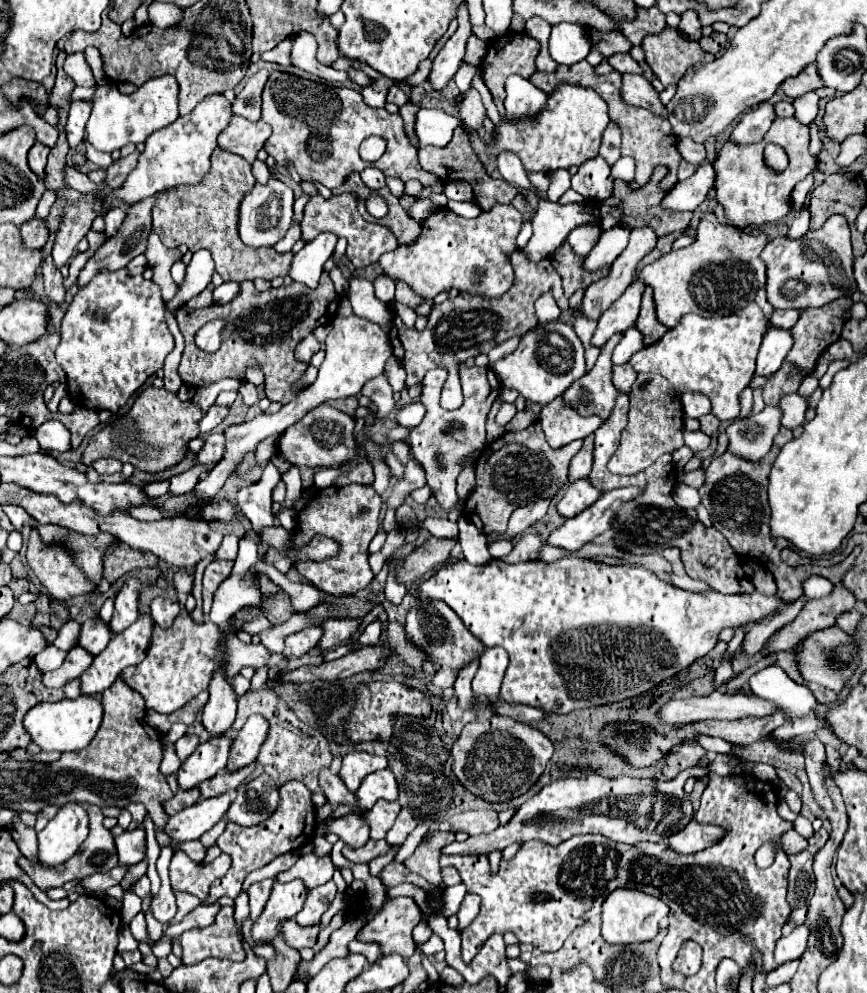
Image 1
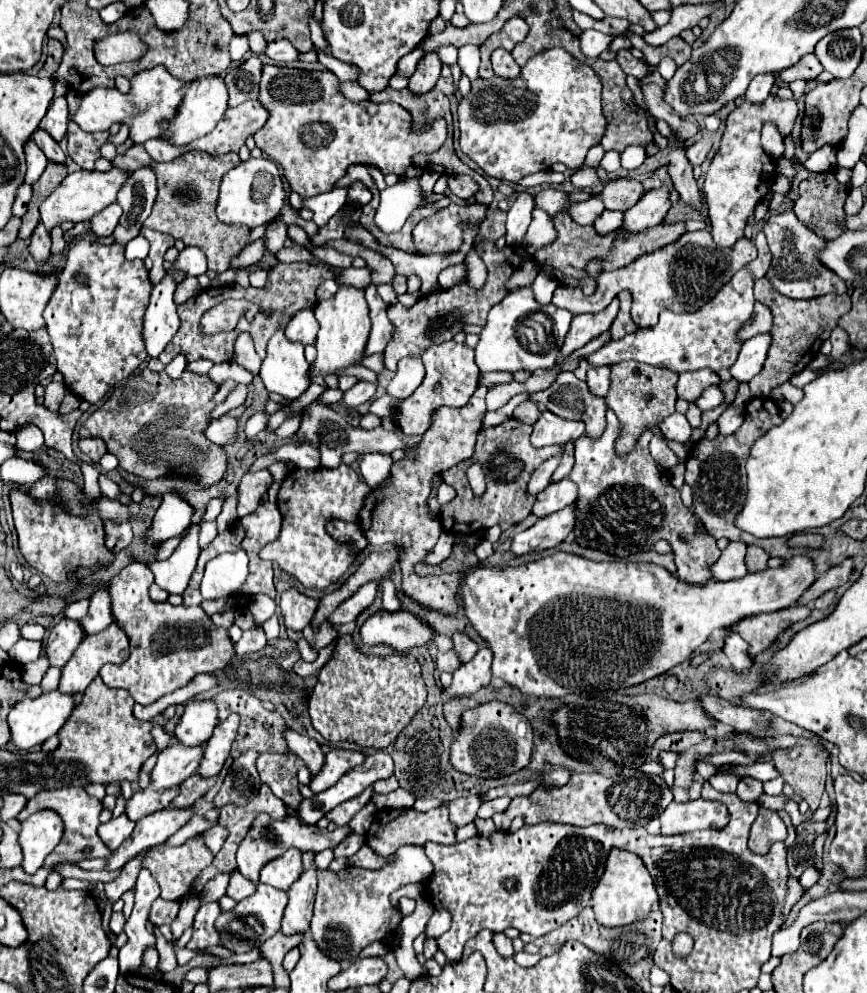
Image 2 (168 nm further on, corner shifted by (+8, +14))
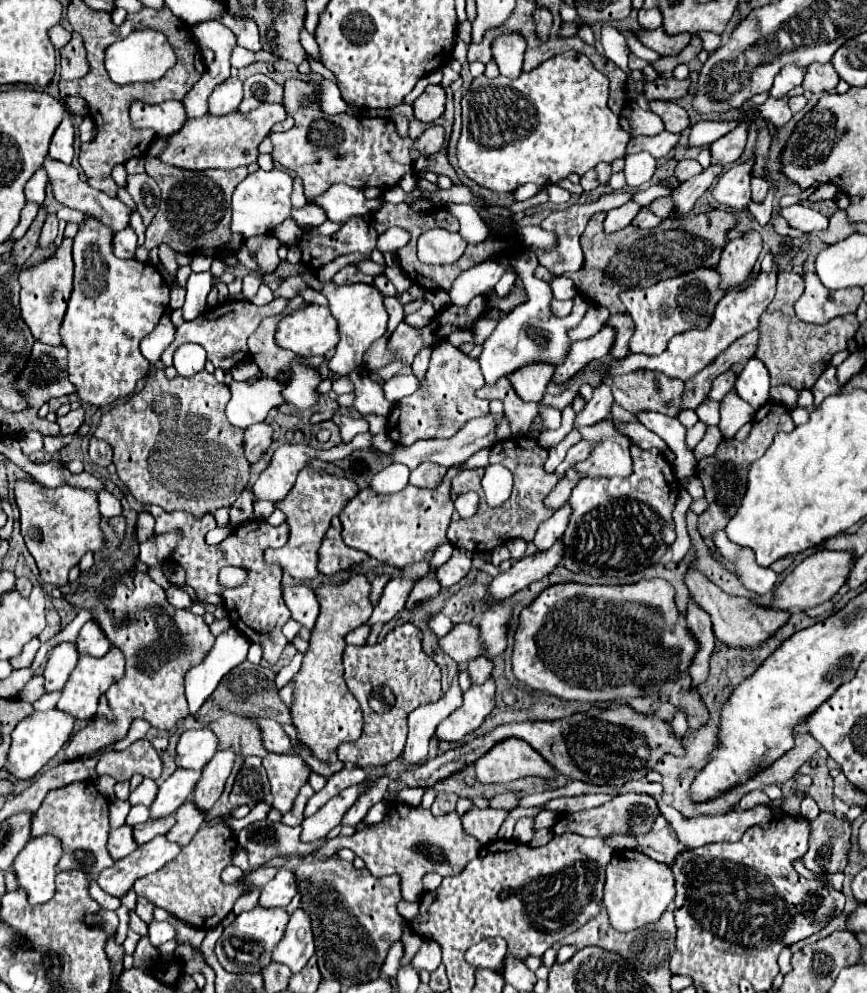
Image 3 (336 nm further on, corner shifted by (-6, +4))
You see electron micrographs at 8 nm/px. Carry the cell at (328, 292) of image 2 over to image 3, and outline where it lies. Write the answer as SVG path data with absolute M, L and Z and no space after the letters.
M306 288L306 290L300 290L298 292L306 303L317 303L320 305L328 305L328 301L326 297L318 292L314 292L314 290L310 290L310 288Z

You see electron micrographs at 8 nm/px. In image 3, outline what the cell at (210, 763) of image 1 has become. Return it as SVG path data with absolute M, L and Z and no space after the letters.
M178 768L158 790L156 800L150 806L150 818L164 818L176 812L194 792L196 782L200 780L200 772Z

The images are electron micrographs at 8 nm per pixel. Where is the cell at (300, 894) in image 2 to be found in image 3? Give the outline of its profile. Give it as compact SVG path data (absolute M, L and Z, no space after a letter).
M296 910L290 916L290 922L286 926L286 936L274 946L272 962L286 964L292 974L298 974L310 956L314 954L314 936L310 930L310 918L304 910Z

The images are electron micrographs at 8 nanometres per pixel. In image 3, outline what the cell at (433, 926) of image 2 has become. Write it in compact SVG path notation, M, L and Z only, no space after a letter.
M424 940L422 948L416 952L416 956L412 958L412 968L422 972L434 972L440 966L440 946L432 940Z

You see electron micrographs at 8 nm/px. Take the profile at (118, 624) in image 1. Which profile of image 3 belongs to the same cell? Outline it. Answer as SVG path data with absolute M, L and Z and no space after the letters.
M86 622L76 638L76 648L80 654L86 654L86 656L104 656L108 650L110 650L110 642L108 638L104 636L104 632L98 628L98 624L94 622Z

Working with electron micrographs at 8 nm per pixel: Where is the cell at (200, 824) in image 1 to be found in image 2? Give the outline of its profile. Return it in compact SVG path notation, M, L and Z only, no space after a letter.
M168 806L168 810L160 810L156 814L144 816L140 822L136 822L134 832L128 840L124 840L124 846L120 846L110 858L106 870L122 868L128 860L132 860L136 854L154 848L158 844L164 844L174 832L178 832L192 816L196 814L194 806L186 806L184 810L174 810Z

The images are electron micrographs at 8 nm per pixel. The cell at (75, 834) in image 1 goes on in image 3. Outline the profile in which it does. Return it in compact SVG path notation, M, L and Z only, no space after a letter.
M50 834L32 838L16 856L12 870L16 872L20 888L26 890L32 906L48 902L54 896L54 876L60 856L62 844Z

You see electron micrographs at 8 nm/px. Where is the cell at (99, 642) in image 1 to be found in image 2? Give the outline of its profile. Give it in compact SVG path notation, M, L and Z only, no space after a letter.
M68 618L60 620L52 628L48 642L44 646L44 652L50 658L50 664L52 666L64 666L70 660L70 656L74 654L74 650L80 646L84 636L86 634L84 634L78 620L68 620Z

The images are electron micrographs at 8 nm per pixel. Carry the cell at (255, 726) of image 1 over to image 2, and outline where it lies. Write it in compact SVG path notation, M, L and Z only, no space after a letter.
M230 714L224 722L220 722L214 728L214 734L206 744L204 758L202 758L200 768L198 768L202 776L216 776L222 770L226 758L230 756L230 748L232 748L232 742L236 738L238 724L240 724L240 716Z

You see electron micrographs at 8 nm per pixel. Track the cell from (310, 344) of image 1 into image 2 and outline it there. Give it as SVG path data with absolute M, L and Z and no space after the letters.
M300 310L286 326L286 338L300 344L312 344L316 340L318 322L314 318L312 310Z

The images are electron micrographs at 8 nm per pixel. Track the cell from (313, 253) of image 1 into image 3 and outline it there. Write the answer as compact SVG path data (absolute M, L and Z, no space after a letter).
M306 204L302 208L292 208L290 218L298 224L298 226L320 226L326 222L326 214L320 206L316 204Z

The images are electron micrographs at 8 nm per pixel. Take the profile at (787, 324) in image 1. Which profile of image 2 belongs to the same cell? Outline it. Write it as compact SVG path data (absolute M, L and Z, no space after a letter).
M756 302L754 306L754 316L752 320L740 330L740 338L742 340L748 340L756 334L762 334L762 332L768 332L772 328L772 312L768 310L768 306L764 306L762 302Z

